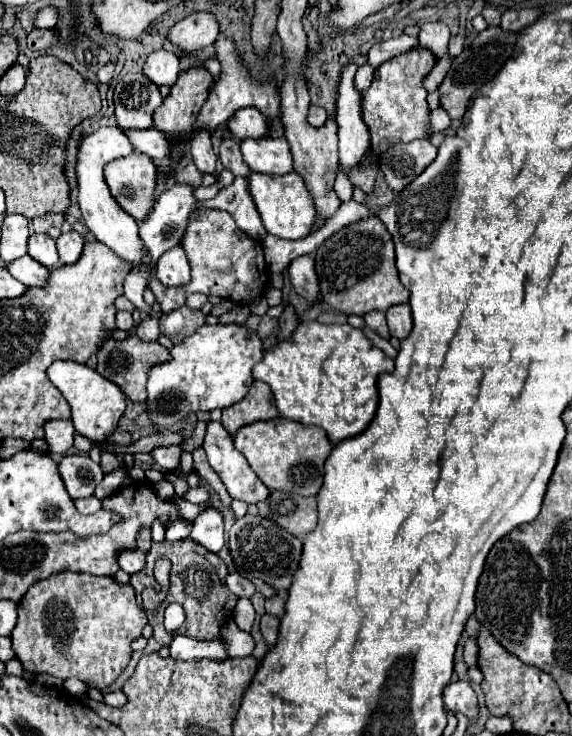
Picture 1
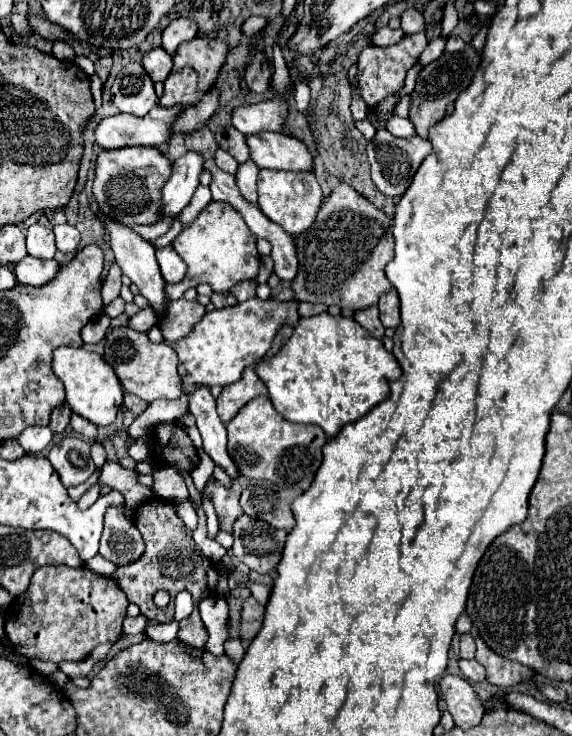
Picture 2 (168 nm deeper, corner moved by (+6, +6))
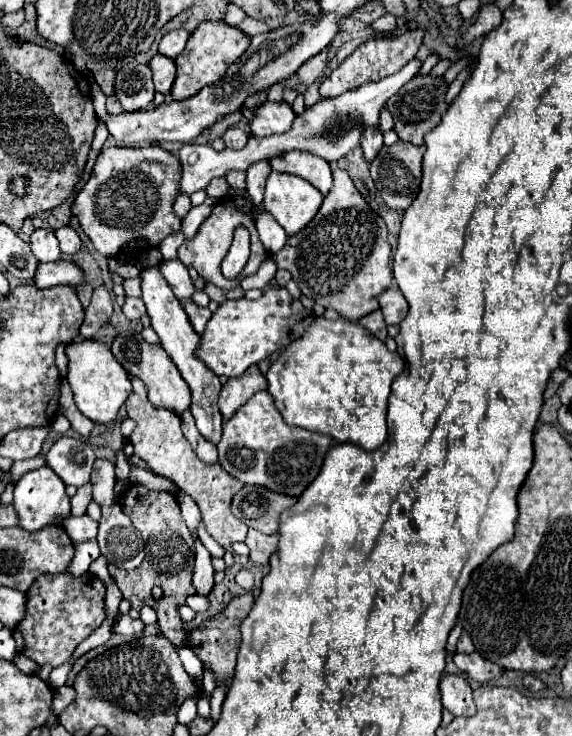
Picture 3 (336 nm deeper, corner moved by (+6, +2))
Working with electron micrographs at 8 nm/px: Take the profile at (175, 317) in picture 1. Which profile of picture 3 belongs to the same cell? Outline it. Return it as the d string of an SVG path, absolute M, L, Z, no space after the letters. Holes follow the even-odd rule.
M186 301L182 307L184 307L184 311L186 311L186 315L188 315L190 323L192 323L192 329L194 329L198 335L202 335L204 327L206 327L210 315L212 315L210 309L202 309L202 307L198 307L198 305L192 303L192 301Z

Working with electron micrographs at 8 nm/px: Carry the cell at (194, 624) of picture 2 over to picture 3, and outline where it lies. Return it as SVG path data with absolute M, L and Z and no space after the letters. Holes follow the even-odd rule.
M132 485L122 497L120 505L126 515L134 513L134 527L144 535L146 543L146 559L144 563L134 571L122 571L118 567L110 567L110 575L118 589L122 591L124 599L132 603L136 611L140 611L144 605L152 607L158 613L160 631L164 637L168 637L178 649L186 647L188 633L182 627L178 607L186 603L188 595L194 595L196 589L192 585L192 573L194 573L194 543L190 537L190 531L180 515L180 507L174 495L170 493L158 493L158 491L140 491L138 485ZM152 587L160 587L164 591L162 601L152 599Z

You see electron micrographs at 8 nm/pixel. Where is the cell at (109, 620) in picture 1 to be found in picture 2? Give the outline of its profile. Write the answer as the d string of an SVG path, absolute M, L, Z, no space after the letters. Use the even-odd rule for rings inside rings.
M44 565L32 575L30 587L8 607L6 637L12 649L28 659L82 661L96 645L116 641L122 635L126 607L126 593L110 577L82 567Z

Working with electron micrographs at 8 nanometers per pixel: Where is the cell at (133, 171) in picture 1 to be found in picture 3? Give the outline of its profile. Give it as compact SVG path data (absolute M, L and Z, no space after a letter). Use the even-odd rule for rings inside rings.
M152 145L152 147L108 147L102 149L94 171L84 185L84 189L76 195L72 205L72 213L80 219L80 227L92 239L94 247L104 255L120 255L122 247L130 239L146 239L150 247L160 245L160 241L168 233L176 233L182 227L182 221L172 211L172 197L178 195L178 181L180 181L180 161L176 155Z

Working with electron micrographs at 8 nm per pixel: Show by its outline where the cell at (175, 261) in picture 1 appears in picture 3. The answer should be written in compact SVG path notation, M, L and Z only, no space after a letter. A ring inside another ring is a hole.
M178 259L162 261L158 269L178 299L190 299L192 297L194 285L192 285L188 269L182 265L182 261L178 261Z

